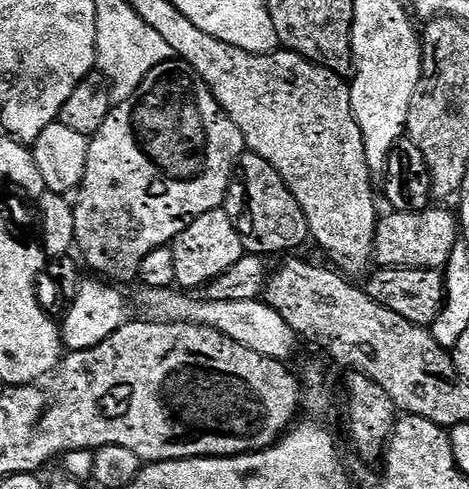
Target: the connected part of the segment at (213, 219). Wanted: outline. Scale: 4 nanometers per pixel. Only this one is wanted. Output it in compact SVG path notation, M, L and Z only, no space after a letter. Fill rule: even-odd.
M224 208L198 216L171 243L171 247L174 252L176 286L188 292L199 291L218 276L222 276L222 272L234 268L234 264L238 264L238 260L246 253L228 211Z

